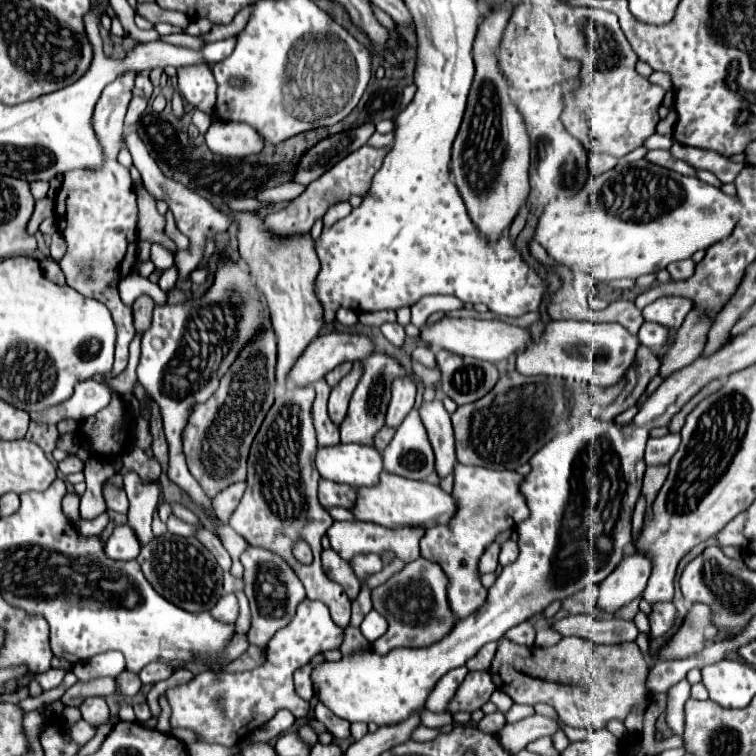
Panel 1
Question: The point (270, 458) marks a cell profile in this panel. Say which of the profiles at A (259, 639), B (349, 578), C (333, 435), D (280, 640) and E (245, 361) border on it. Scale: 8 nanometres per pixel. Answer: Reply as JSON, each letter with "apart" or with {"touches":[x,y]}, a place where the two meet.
{"A":{"touches":[284,563]},"B":{"touches":[331,579]},"C":{"touches":[311,414]},"D":{"touches":[328,609]},"E":{"touches":[254,438]}}

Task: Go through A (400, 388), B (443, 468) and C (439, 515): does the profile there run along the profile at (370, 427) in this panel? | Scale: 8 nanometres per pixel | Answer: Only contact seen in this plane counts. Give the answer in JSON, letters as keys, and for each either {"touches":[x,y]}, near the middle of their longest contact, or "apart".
{"A":{"touches":[390,396]},"B":"apart","C":"apart"}

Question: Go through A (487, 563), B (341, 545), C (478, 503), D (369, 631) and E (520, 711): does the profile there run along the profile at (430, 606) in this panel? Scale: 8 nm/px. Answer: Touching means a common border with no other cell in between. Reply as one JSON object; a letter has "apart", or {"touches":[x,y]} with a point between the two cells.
{"A":"apart","B":{"touches":[412,560]},"C":{"touches":[446,586]},"D":{"touches":[386,624]},"E":"apart"}

